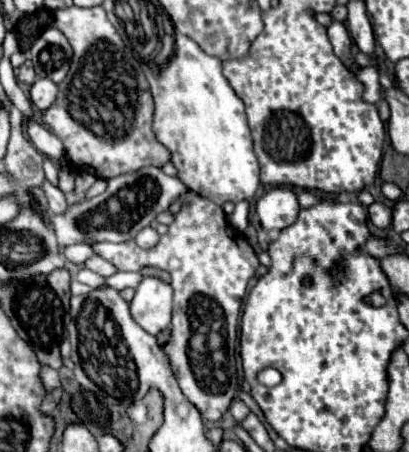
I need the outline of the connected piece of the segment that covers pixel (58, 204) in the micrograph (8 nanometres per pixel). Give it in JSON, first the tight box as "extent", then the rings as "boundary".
{"extent":[42,179,68,213],"boundary":[[[48,179],[42,183],[42,191],[44,191],[46,199],[48,199],[48,207],[50,207],[50,211],[54,211],[54,213],[62,213],[62,211],[68,207],[68,203],[66,203],[66,199],[64,199],[64,193],[62,193],[56,185],[52,185]]]}

